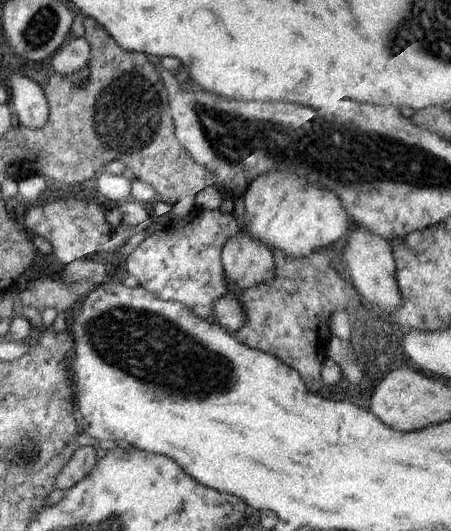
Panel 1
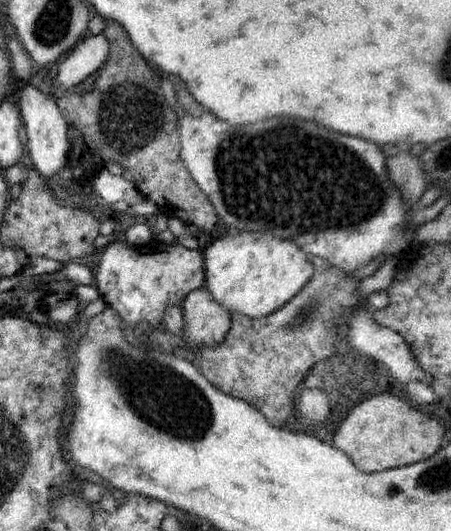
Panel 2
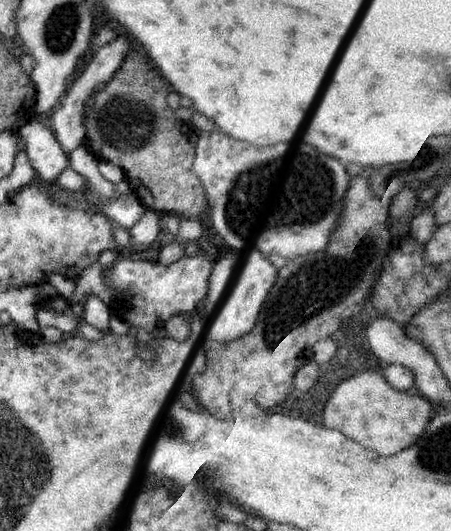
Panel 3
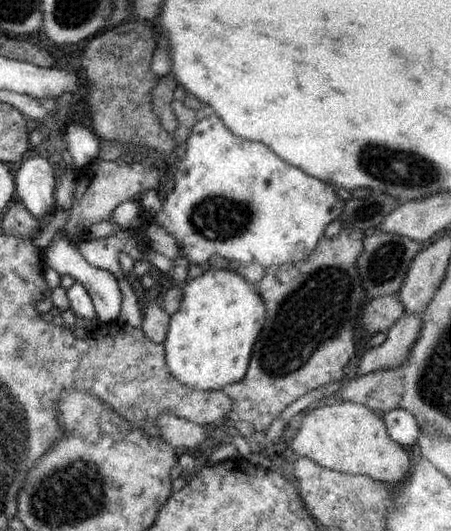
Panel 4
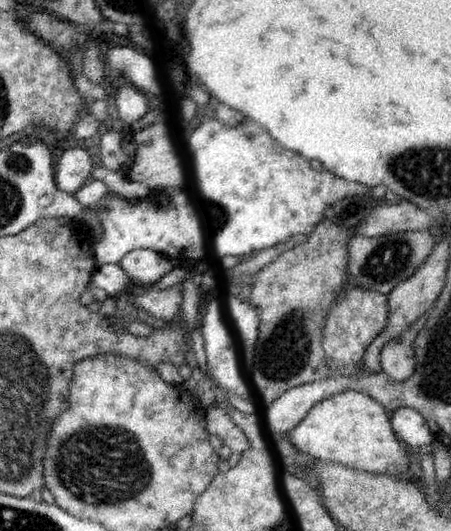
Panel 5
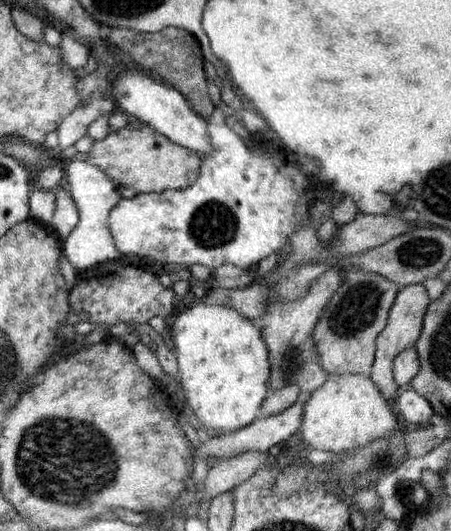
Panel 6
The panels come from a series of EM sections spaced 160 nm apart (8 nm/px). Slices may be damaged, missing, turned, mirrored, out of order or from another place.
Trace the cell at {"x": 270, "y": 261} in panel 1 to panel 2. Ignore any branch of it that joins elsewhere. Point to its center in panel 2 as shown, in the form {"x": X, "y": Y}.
{"x": 206, "y": 322}

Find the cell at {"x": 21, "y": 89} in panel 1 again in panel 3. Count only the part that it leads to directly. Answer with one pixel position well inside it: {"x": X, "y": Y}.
{"x": 49, "y": 159}

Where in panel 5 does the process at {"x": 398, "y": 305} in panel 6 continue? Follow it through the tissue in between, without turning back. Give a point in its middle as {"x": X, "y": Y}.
{"x": 407, "y": 302}

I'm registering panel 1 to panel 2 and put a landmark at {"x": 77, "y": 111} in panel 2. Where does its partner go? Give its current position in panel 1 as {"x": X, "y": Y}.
{"x": 70, "y": 105}

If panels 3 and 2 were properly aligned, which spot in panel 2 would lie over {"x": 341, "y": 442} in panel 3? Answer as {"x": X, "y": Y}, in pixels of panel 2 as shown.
{"x": 349, "y": 461}

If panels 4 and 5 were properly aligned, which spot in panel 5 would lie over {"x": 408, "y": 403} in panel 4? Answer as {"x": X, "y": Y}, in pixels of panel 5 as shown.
{"x": 416, "y": 393}

